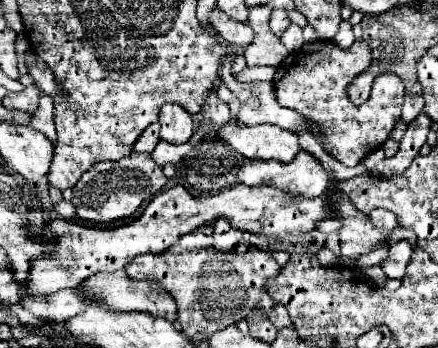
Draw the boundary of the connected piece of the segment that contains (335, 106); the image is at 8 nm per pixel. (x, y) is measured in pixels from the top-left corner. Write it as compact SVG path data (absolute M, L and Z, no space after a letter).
M364 39L354 41L348 49L338 47L334 41L312 41L312 43L302 45L298 51L290 53L276 67L274 81L272 81L278 103L282 107L290 107L294 111L300 111L300 115L304 117L304 123L316 123L316 127L320 127L320 131L324 131L324 143L322 143L324 151L328 155L332 155L334 159L338 159L340 163L344 163L346 167L358 165L360 159L364 159L364 155L368 155L368 151L374 151L376 147L382 147L386 143L386 139L390 137L390 131L394 129L394 125L400 121L400 115L402 115L404 81L394 73L378 75L378 79L374 81L376 85L372 85L372 93L370 93L370 99L366 103L354 105L348 99L346 87L350 85L350 81L356 75L360 75L370 65L372 65L372 47Z

